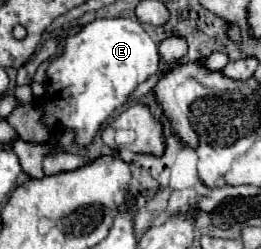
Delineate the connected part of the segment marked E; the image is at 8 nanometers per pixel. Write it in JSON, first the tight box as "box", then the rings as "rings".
{"box":[37,18,159,146],"rings":[[[105,18],[105,20],[93,20],[85,24],[77,34],[67,36],[63,54],[53,60],[47,68],[45,80],[45,94],[37,100],[37,106],[45,112],[43,120],[51,126],[53,132],[63,132],[67,128],[73,128],[77,132],[77,144],[85,146],[93,140],[101,124],[123,104],[127,104],[127,96],[149,76],[155,76],[159,72],[159,52],[157,44],[151,40],[151,36],[141,28],[137,20],[131,18]]]}

